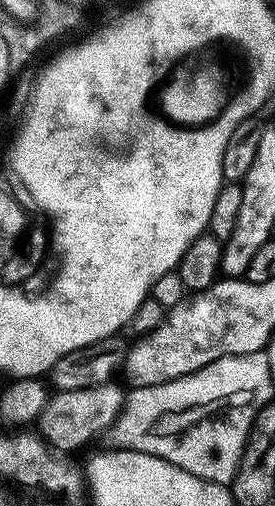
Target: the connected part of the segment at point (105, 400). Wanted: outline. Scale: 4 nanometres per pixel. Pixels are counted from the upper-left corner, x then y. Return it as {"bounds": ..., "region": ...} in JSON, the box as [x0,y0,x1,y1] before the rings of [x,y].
{"bounds":[39,381,127,452],"region":[[[116,381],[104,382],[95,388],[79,388],[78,390],[59,390],[50,397],[49,403],[43,408],[39,419],[40,435],[45,438],[50,446],[58,452],[69,452],[65,450],[81,450],[88,442],[93,442],[105,429],[112,427],[121,415],[121,410],[125,407],[127,397],[126,391],[117,387]]]}

